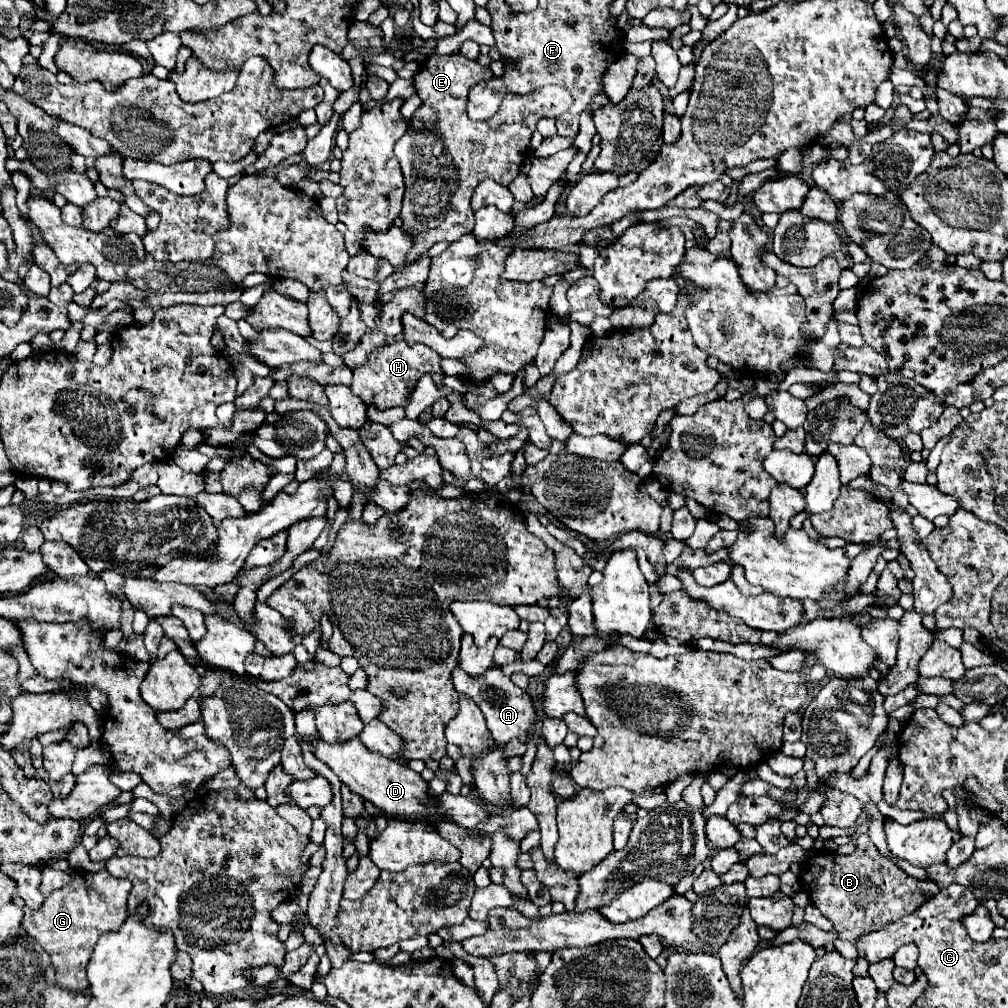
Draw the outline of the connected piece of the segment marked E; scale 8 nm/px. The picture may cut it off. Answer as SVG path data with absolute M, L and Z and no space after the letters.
M460 52L428 58L414 76L414 88L422 98L422 106L414 112L410 118L412 126L408 126L402 142L396 142L394 148L406 184L400 212L404 222L402 228L422 242L420 250L412 254L412 262L432 244L454 242L458 236L472 232L474 216L470 210L470 196L474 188L486 178L508 186L520 174L520 164L526 158L536 122L544 116L558 118L572 104L572 96L564 88L542 86L524 96L510 94L506 106L502 106L496 116L484 122L472 122L466 114L466 96L482 78L488 78L484 76L484 68L470 62Z

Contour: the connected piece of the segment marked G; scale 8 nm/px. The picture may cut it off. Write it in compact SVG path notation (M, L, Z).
M60 858L44 866L68 872L70 882L64 888L54 890L46 898L40 910L24 908L22 928L26 930L30 938L34 938L50 954L50 962L56 970L56 984L70 992L86 992L90 986L86 978L86 964L92 956L92 950L98 938L104 932L118 930L128 918L126 900L128 900L132 882L110 876L106 868L100 872L74 870L70 868L66 858Z

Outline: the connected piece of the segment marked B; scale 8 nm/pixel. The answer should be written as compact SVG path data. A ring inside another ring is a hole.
M867 834L858 838L852 854L830 854L820 850L806 856L802 860L800 884L802 890L808 892L812 904L834 924L840 938L848 942L900 920L940 892L933 881L913 878L883 857Z

